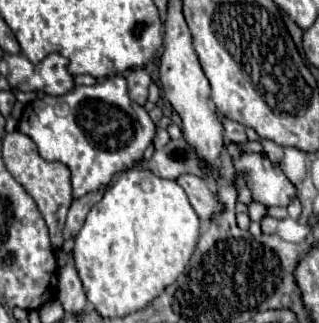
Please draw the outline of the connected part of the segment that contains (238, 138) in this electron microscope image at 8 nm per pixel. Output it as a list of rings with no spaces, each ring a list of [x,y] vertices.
[[[222,117],[222,125],[224,125],[224,133],[226,137],[232,141],[232,143],[246,143],[248,141],[248,135],[246,135],[246,127],[240,125],[240,123],[234,123],[226,117]]]

